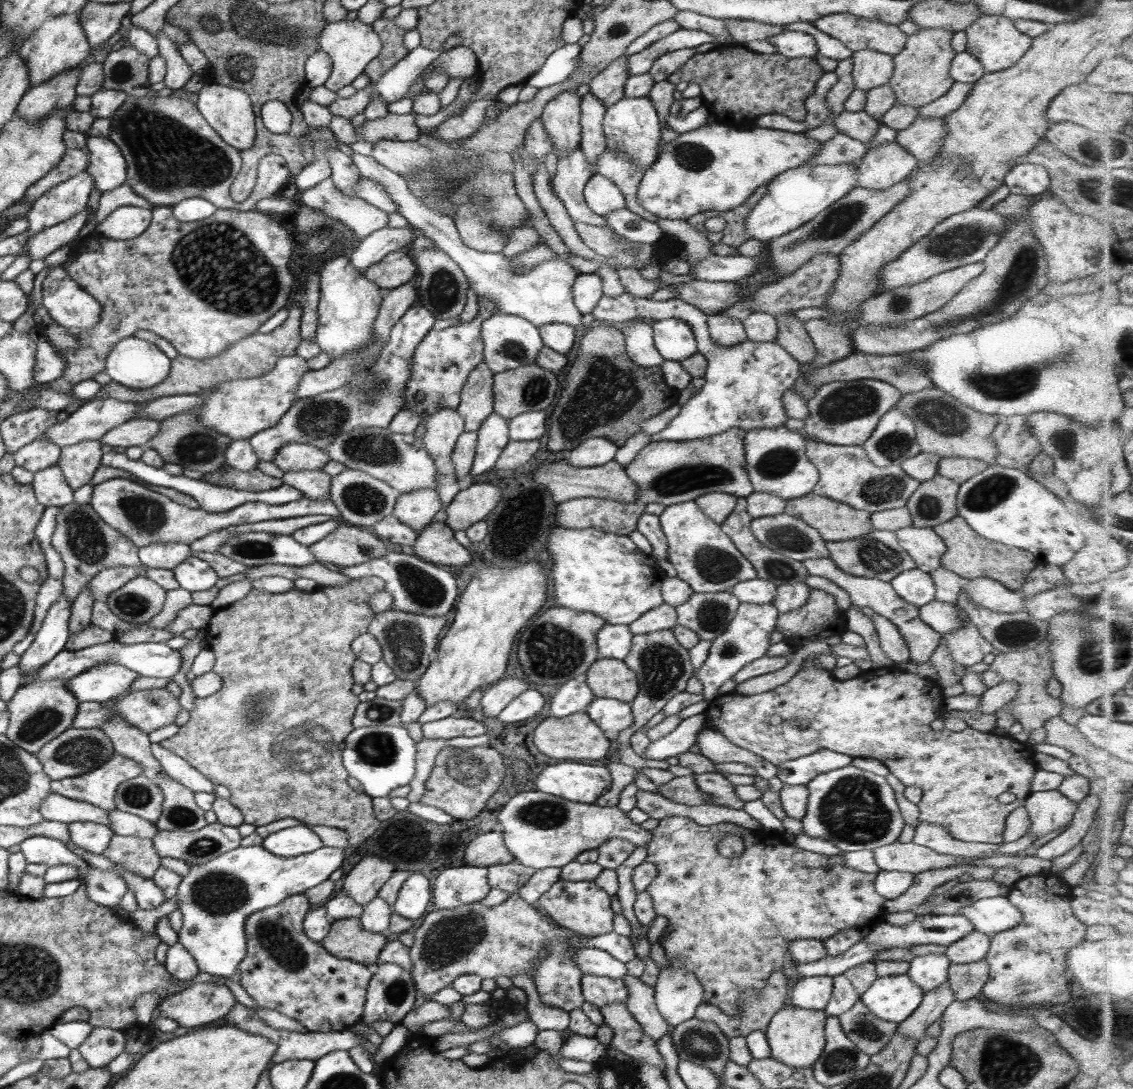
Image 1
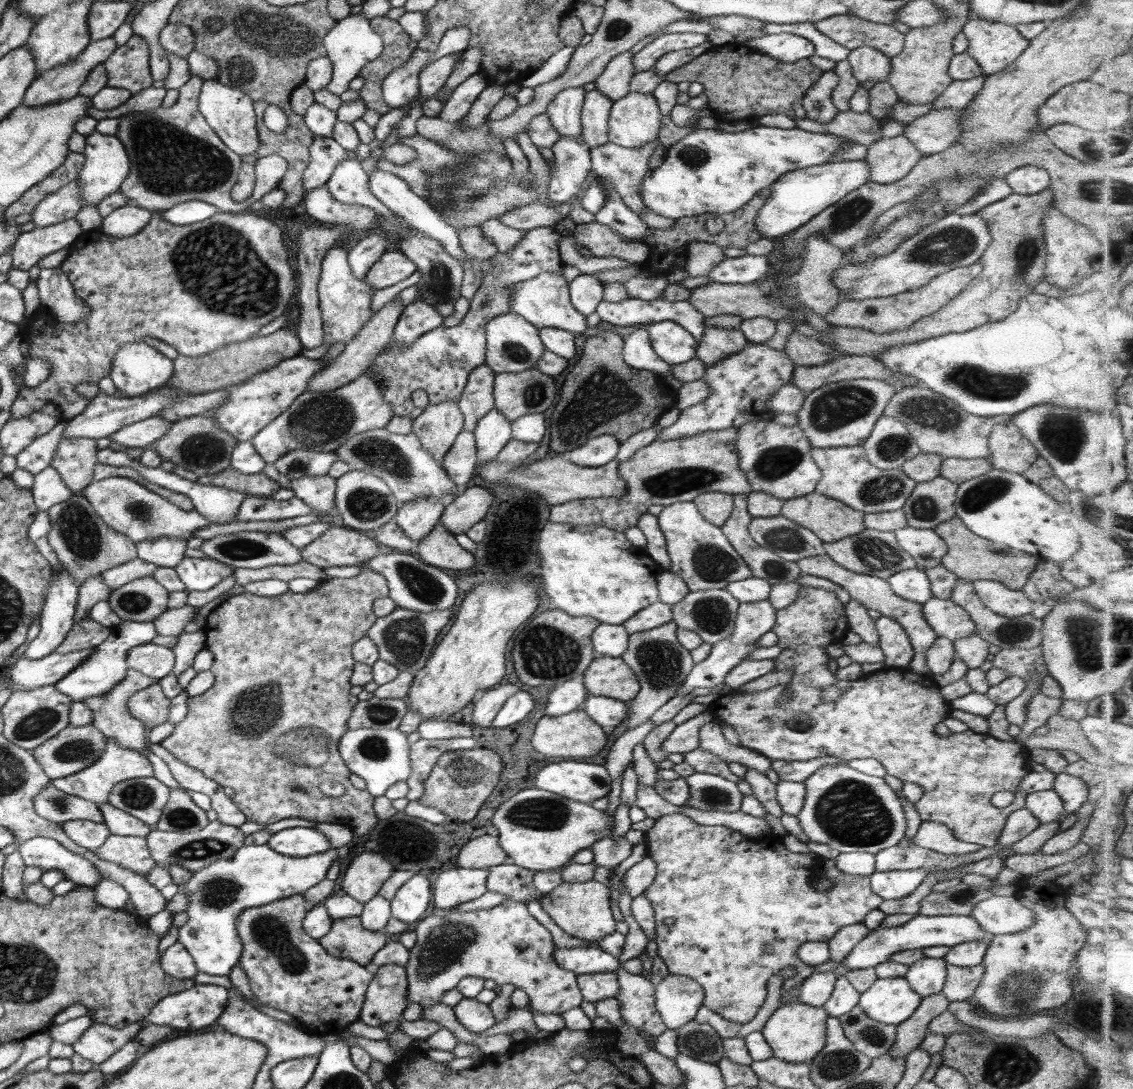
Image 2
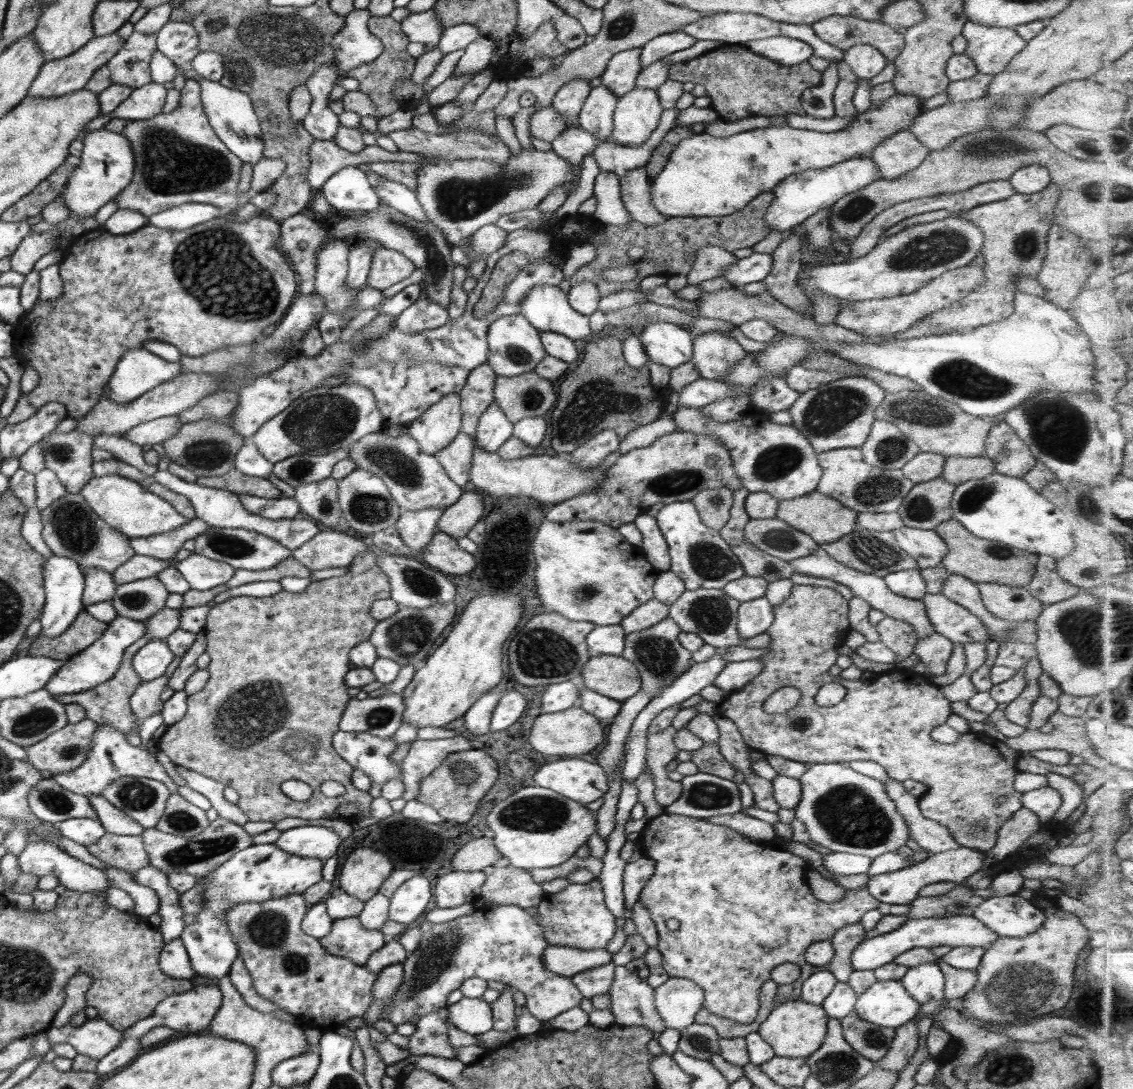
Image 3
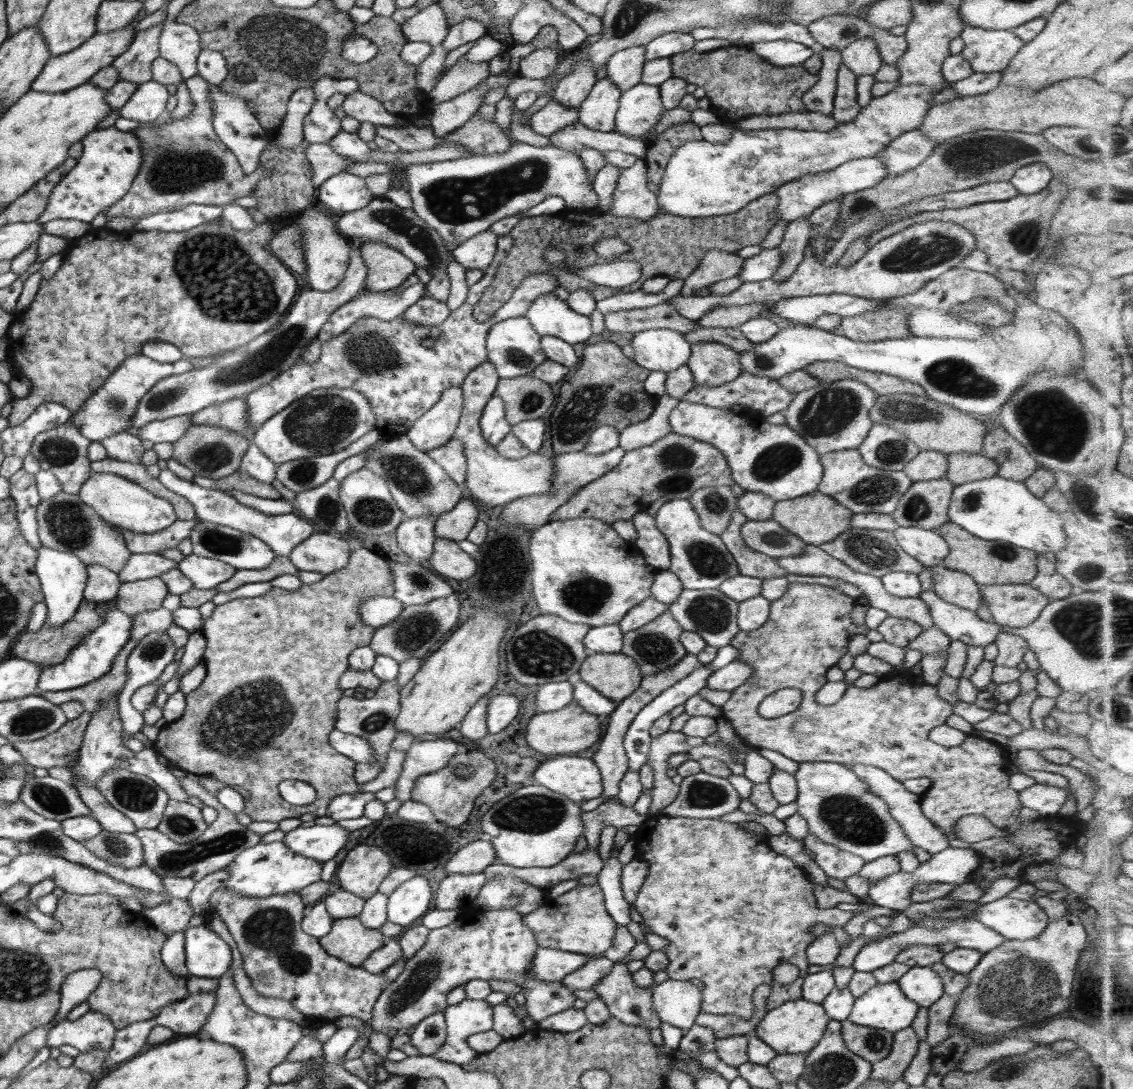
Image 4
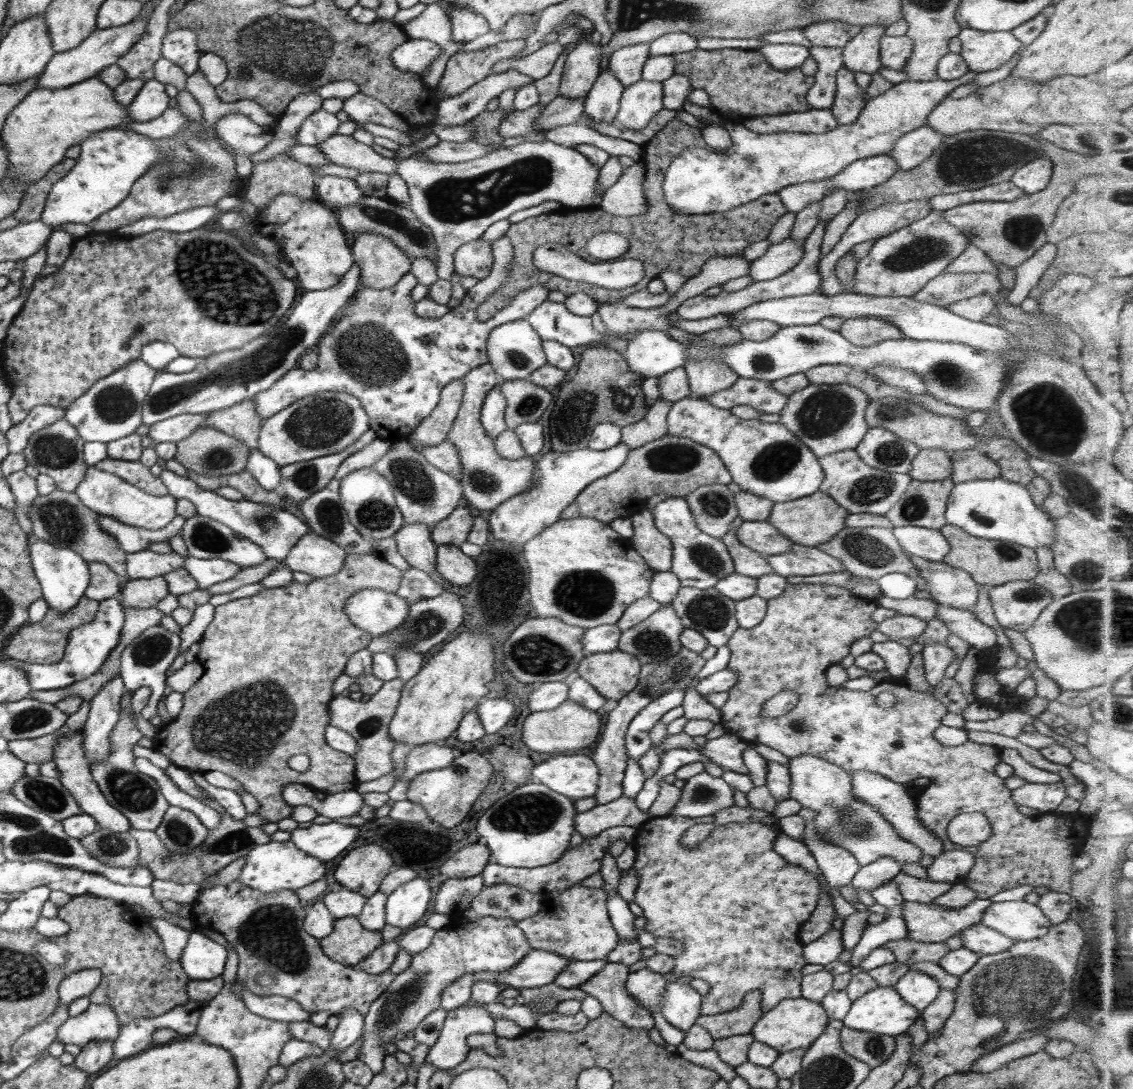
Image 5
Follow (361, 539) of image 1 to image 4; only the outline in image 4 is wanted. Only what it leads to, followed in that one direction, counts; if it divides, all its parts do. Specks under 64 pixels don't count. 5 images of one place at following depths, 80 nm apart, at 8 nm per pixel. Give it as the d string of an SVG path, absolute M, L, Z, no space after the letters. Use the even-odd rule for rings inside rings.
M314 532L297 544L288 557L298 570L327 575L344 568L351 552L348 540L339 535Z

